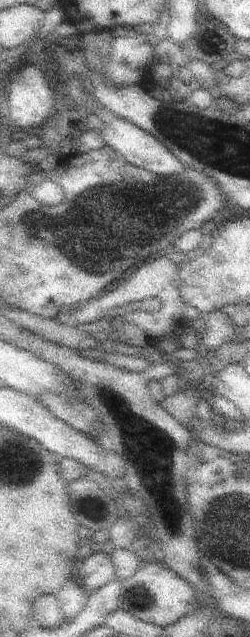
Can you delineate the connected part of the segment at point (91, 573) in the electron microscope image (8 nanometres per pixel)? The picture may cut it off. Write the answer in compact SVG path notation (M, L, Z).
M97 550L87 559L83 559L82 567L75 571L81 585L88 595L117 579L111 555Z

